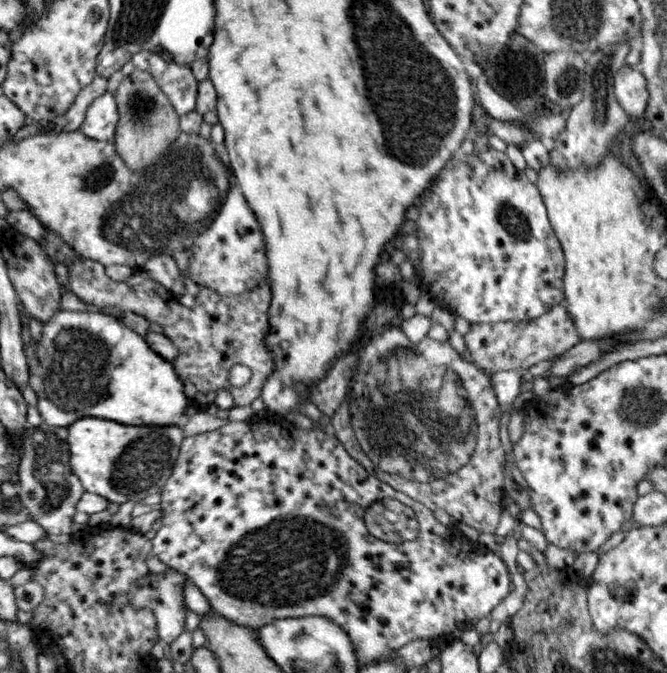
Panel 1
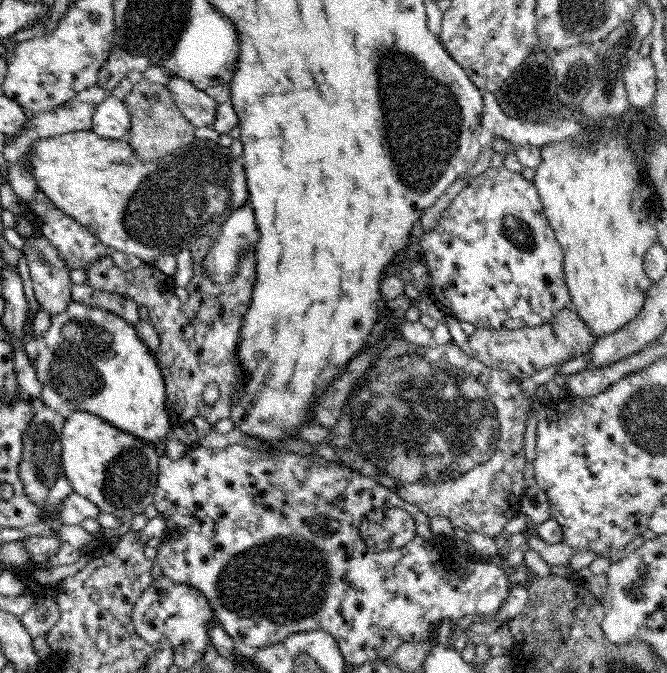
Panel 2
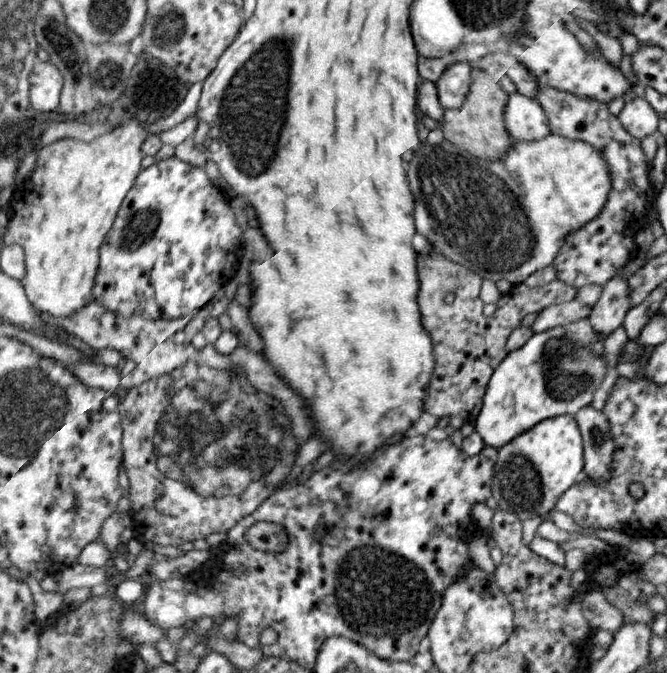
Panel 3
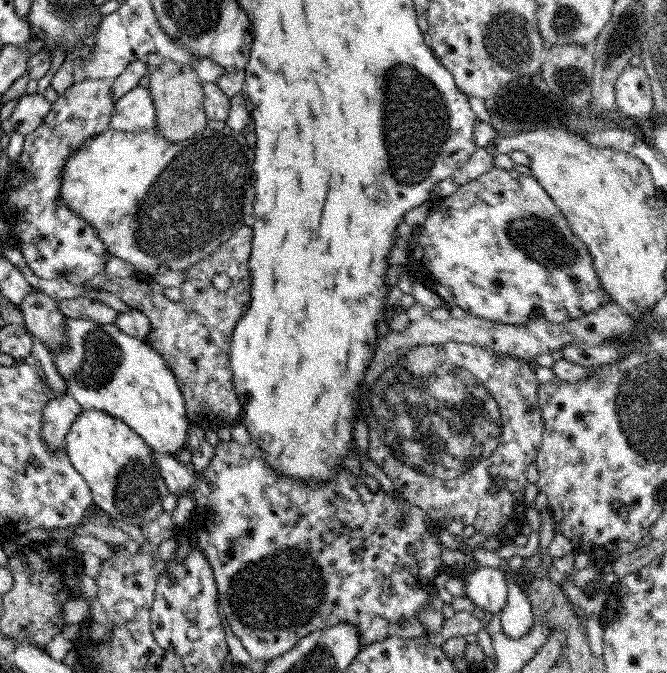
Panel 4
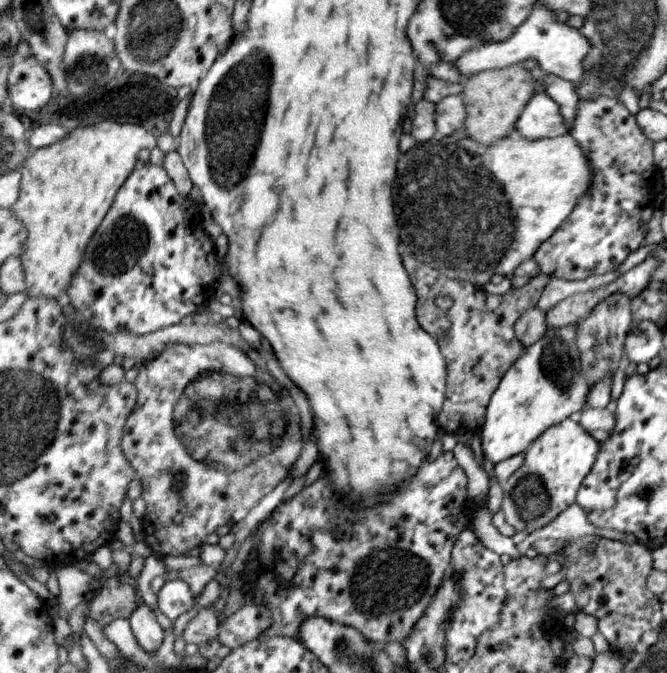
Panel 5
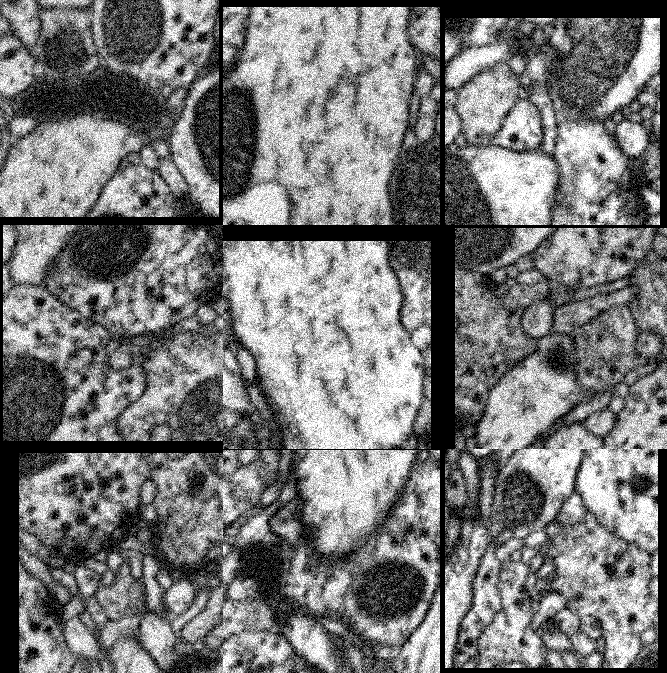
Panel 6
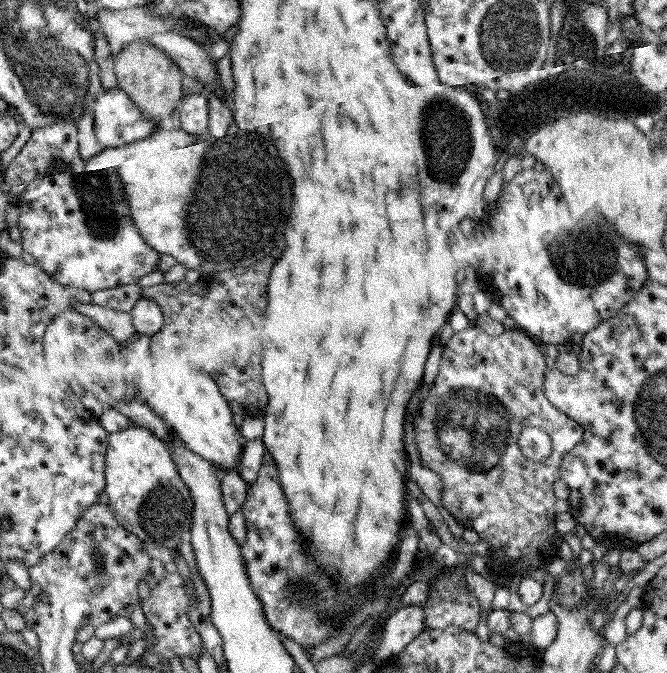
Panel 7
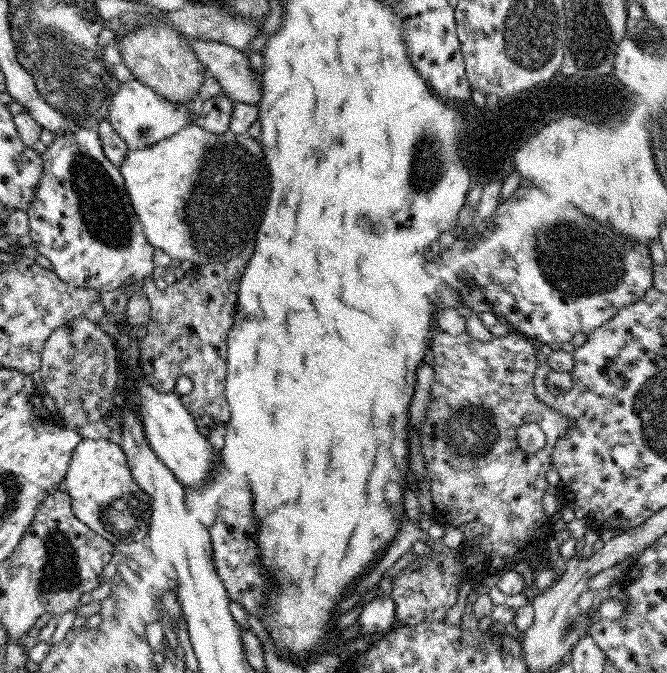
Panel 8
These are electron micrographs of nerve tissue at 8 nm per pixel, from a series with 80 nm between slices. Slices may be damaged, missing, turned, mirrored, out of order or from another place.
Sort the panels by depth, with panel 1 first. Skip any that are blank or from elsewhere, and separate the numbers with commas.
1, 2, 3, 4, 5, 6, 7, 8

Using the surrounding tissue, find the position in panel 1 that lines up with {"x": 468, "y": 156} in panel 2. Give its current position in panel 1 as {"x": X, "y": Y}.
{"x": 470, "y": 139}

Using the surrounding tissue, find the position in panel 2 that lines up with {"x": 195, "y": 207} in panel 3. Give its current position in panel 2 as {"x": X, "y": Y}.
{"x": 476, "y": 223}

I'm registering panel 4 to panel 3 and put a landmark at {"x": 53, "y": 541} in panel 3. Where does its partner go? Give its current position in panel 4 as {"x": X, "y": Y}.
{"x": 591, "y": 524}

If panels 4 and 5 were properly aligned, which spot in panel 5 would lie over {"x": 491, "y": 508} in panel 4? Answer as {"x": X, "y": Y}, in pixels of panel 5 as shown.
{"x": 183, "y": 511}

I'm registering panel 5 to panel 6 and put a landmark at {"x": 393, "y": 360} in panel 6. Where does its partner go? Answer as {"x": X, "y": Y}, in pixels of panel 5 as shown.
{"x": 415, "y": 359}

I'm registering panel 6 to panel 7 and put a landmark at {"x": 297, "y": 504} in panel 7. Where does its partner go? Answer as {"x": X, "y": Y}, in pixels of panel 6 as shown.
{"x": 394, "y": 507}

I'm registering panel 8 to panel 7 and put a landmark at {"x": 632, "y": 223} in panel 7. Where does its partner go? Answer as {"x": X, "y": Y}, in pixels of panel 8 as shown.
{"x": 627, "y": 233}

